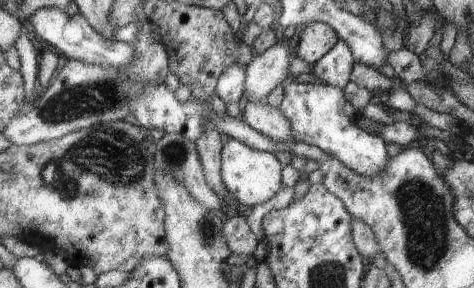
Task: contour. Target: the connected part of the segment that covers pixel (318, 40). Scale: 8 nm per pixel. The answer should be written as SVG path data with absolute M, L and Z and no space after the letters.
M310 22L300 35L296 56L309 64L314 64L319 58L323 58L338 40L337 34L329 24Z

